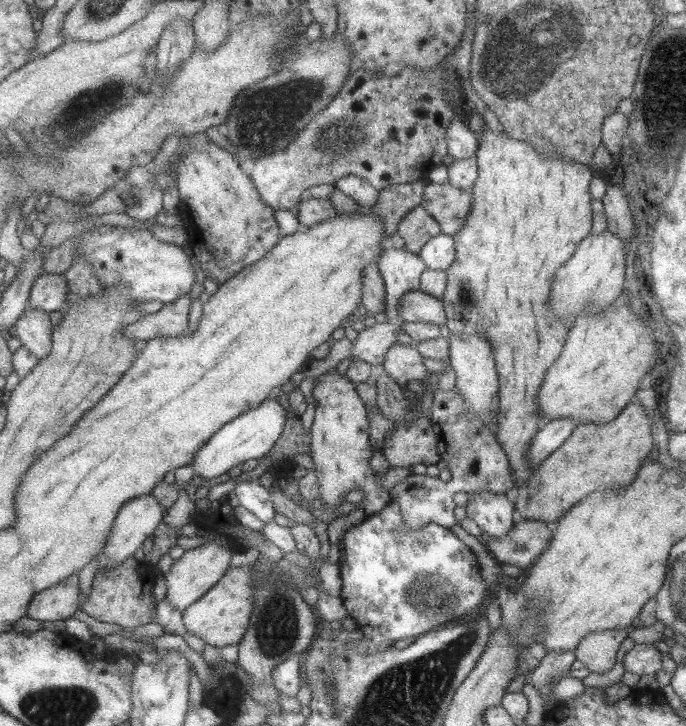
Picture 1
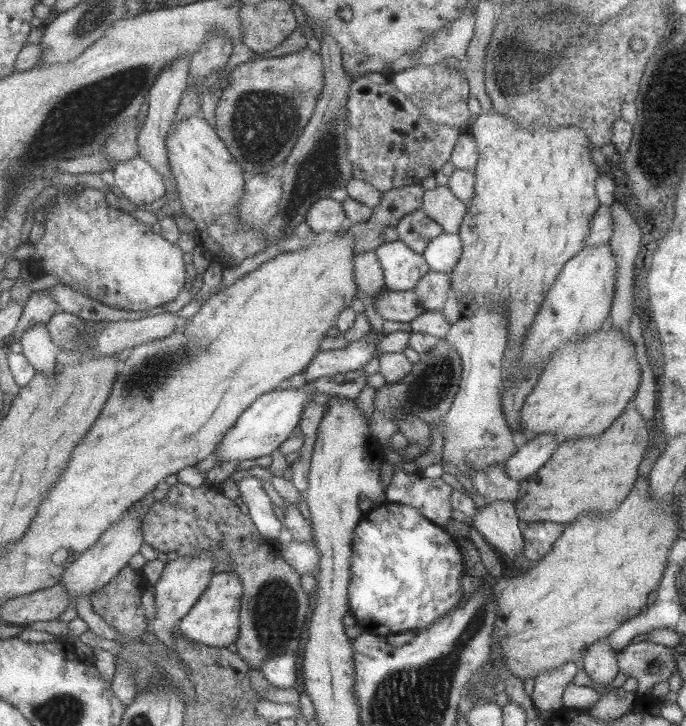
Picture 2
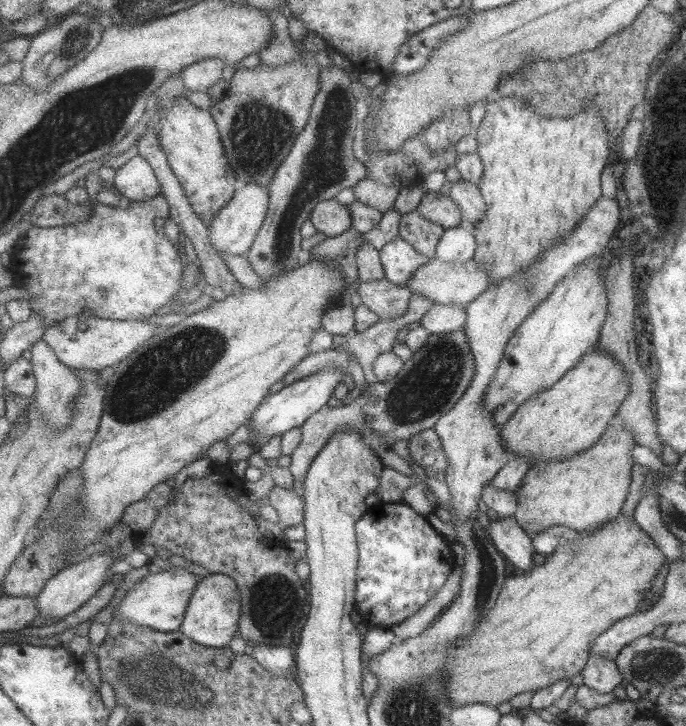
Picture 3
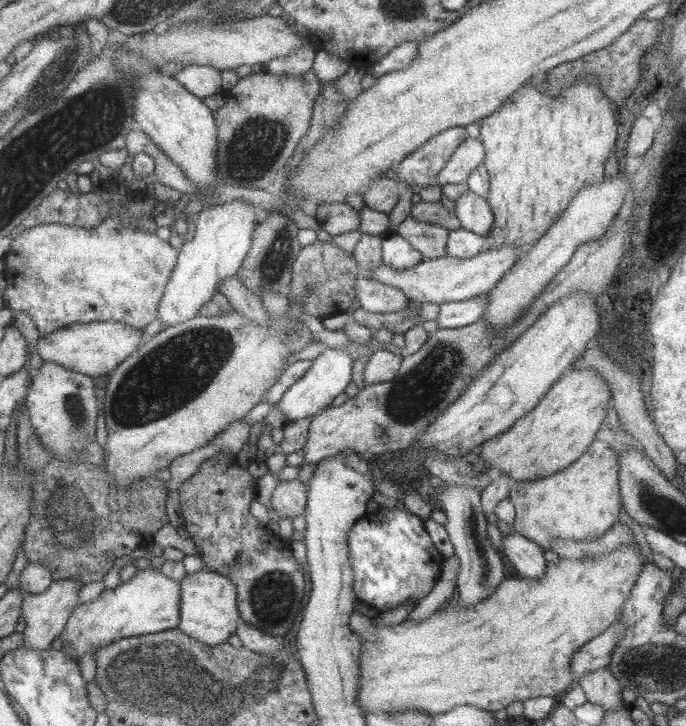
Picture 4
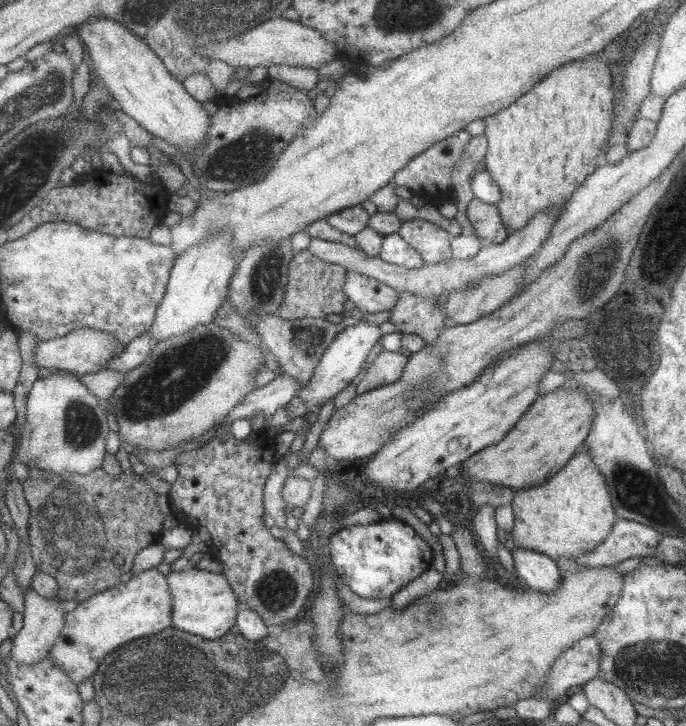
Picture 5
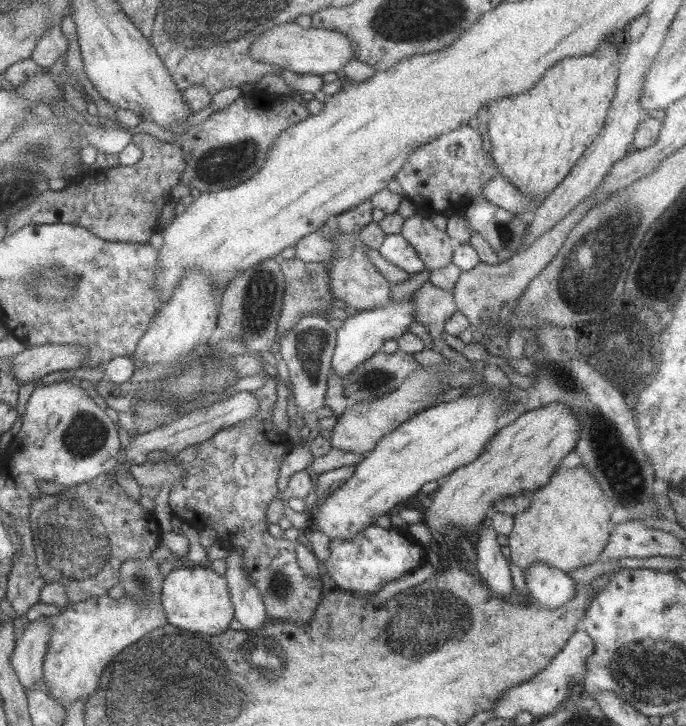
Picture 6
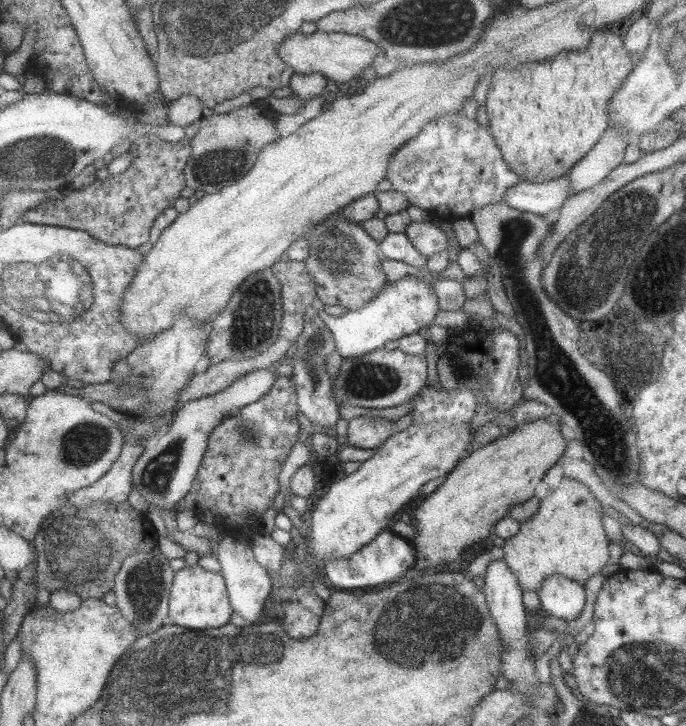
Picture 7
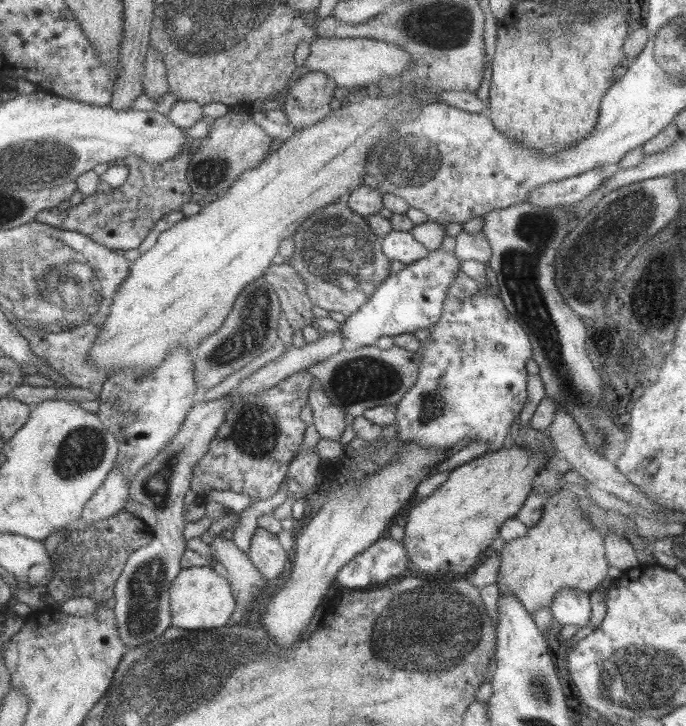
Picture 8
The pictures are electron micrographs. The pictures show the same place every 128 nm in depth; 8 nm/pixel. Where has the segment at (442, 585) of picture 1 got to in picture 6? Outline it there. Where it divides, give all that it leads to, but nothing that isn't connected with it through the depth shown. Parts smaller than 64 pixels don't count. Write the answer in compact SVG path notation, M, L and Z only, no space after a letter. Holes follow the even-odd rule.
M369 524L355 532L351 540L331 540L328 544L329 557L325 561L325 570L341 591L357 591L374 595L383 585L395 580L405 572L423 566L426 551L420 542L404 529L390 526L381 528Z

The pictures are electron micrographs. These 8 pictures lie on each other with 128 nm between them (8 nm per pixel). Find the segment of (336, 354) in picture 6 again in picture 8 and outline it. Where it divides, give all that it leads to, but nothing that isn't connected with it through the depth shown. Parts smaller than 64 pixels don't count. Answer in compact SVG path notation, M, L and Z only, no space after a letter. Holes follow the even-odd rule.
M441 248L428 252L421 260L407 264L405 268L393 272L376 288L369 300L357 312L347 316L338 326L346 346L373 346L377 337L392 336L399 333L413 333L419 328L429 328L435 324L442 313L447 288L456 278L460 261L454 252Z

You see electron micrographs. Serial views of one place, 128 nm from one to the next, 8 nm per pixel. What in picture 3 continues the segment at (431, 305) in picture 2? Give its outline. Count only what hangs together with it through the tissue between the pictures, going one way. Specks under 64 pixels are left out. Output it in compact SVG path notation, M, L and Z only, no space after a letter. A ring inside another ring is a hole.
M413 293L408 301L405 313L401 316L388 319L379 319L376 324L368 326L365 330L358 333L348 333L343 336L333 335L333 347L345 345L355 357L356 362L362 369L365 382L375 383L377 378L372 372L372 365L375 358L383 352L392 351L397 330L405 327L409 322L415 322L431 308L430 301L427 298Z

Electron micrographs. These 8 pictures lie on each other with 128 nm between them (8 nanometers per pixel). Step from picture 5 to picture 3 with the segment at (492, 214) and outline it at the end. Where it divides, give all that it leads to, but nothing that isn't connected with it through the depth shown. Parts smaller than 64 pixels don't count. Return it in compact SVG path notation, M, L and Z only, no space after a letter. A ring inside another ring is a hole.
M459 178L456 182L451 182L448 196L471 225L475 225L485 215L485 203L475 184Z

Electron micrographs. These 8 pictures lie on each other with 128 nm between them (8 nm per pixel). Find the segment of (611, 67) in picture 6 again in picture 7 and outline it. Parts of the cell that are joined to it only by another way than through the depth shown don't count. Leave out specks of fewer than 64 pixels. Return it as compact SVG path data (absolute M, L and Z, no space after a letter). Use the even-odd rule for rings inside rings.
M617 26L603 28L597 30L591 39L589 39L589 45L581 51L563 51L556 55L543 59L535 63L521 63L515 71L509 71L509 69L497 69L493 72L489 80L489 88L485 99L486 117L488 120L488 131L493 135L495 139L495 145L497 149L501 151L501 157L505 163L509 163L511 171L515 171L520 176L519 180L529 181L531 183L542 183L547 179L553 179L553 177L561 176L568 173L571 167L582 157L589 152L590 148L593 148L593 144L601 138L601 134L607 129L607 123L609 123L609 116L607 116L607 107L609 107L609 101L613 99L613 93L617 92L619 85L623 83L623 79L628 76L633 67L633 62L628 56L628 52L622 43L622 36L617 31Z

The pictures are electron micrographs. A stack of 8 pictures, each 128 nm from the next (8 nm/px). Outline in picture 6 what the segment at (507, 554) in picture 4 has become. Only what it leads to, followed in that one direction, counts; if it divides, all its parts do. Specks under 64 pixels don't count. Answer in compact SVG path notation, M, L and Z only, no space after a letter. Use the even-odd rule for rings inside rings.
M535 563L525 568L522 574L529 596L545 608L559 608L573 598L575 581L554 566Z

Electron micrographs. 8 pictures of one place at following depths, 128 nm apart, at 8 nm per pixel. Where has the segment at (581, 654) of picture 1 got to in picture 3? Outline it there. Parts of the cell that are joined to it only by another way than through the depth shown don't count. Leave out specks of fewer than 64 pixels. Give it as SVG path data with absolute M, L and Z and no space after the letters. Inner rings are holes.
M588 654L580 674L583 676L582 683L599 694L611 693L623 679L614 660L599 658L595 654Z

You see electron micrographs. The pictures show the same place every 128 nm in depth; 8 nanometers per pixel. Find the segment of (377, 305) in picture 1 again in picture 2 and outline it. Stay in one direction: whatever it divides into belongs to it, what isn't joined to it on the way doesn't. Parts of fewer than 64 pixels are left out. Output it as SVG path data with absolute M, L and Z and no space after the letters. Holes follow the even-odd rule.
M373 251L355 254L352 262L353 277L357 289L371 297L384 287L381 266Z

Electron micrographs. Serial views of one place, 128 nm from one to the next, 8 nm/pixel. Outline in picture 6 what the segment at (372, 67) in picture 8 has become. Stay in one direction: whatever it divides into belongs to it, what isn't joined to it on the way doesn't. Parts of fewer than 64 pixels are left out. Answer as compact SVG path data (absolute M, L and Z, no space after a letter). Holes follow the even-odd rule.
M295 23L279 24L271 28L263 35L257 36L251 46L247 48L249 57L269 66L281 67L282 69L296 72L297 74L323 75L326 72L341 73L341 70L353 55L351 41L337 32L319 28L307 28L304 30Z

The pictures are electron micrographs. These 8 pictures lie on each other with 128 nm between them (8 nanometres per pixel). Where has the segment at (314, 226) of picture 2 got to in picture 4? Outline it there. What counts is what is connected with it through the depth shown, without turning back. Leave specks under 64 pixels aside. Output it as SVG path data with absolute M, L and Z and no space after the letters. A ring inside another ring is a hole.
M346 202L319 204L311 211L319 228L328 235L335 236L359 229L359 211Z

